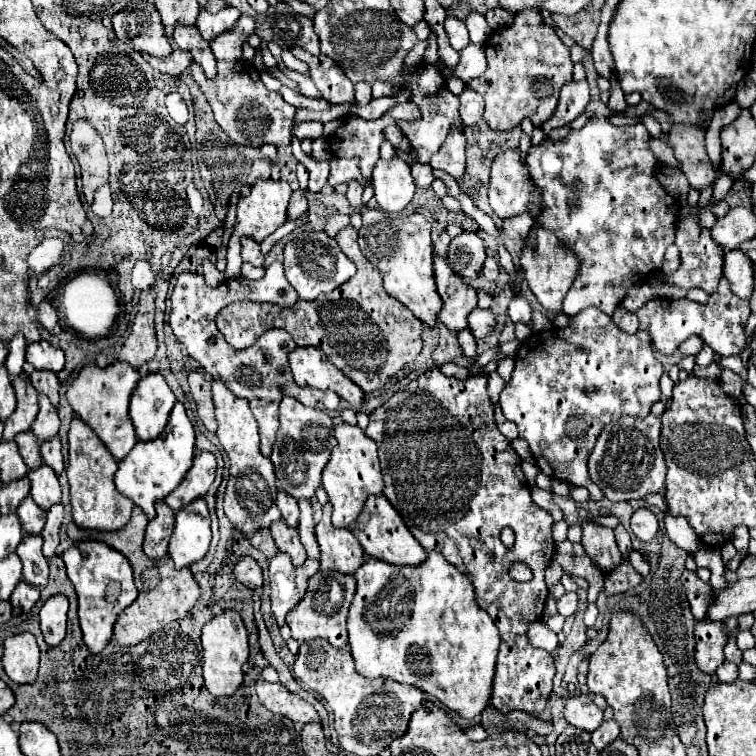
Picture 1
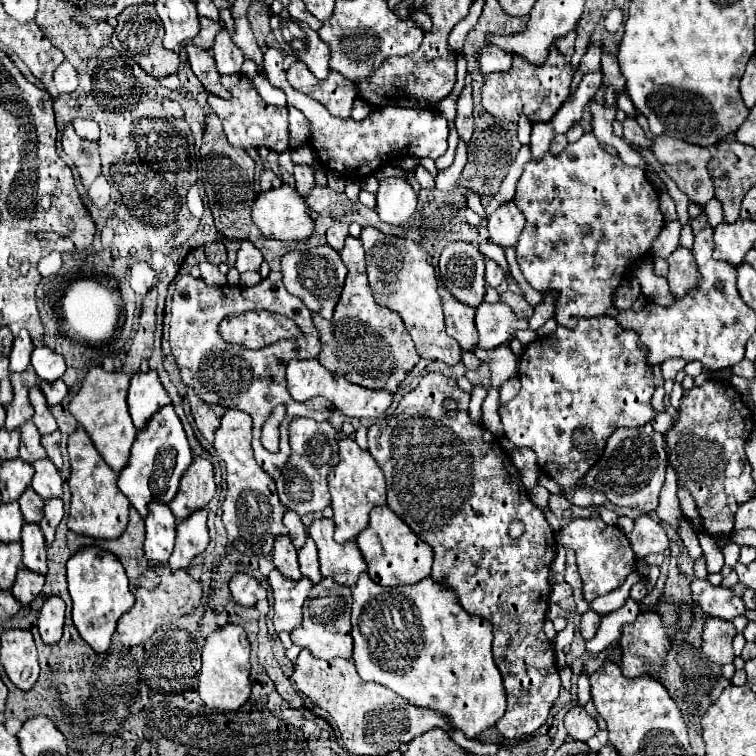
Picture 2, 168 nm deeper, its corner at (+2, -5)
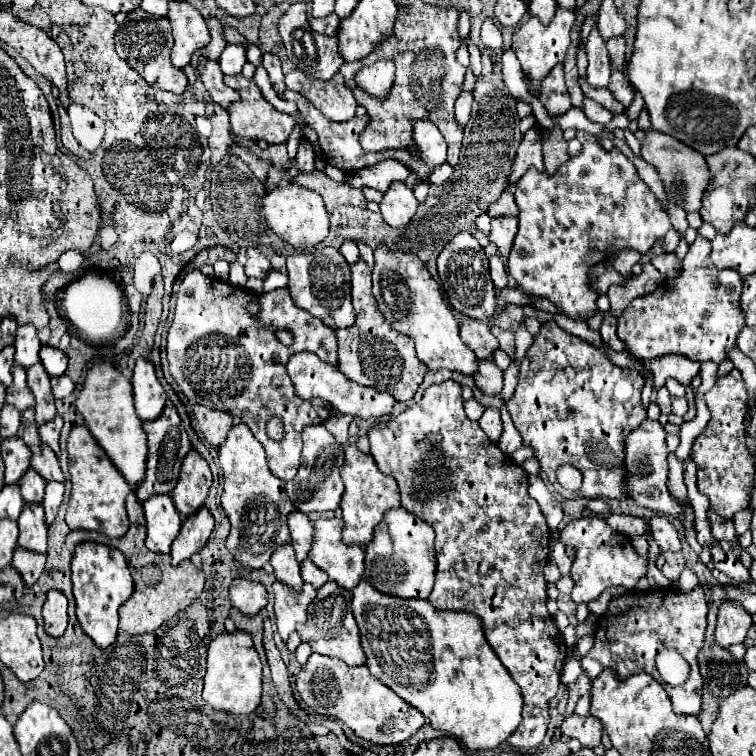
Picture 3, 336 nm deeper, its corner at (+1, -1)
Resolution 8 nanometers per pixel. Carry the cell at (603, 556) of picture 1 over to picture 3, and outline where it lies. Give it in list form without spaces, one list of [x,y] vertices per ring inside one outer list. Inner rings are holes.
[[[588,516],[588,518],[578,518],[572,520],[564,526],[560,532],[560,542],[564,546],[570,546],[576,550],[576,558],[572,564],[572,580],[574,580],[574,590],[572,590],[572,600],[576,604],[584,602],[588,604],[590,600],[596,600],[606,588],[610,586],[624,586],[632,590],[636,582],[646,574],[646,558],[640,558],[632,546],[632,540],[626,534],[620,534],[612,530],[604,518],[600,516]]]

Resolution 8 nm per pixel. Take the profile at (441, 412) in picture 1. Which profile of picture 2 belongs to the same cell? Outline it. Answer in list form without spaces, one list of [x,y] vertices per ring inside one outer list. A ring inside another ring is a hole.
[[[431,372],[401,400],[391,416],[369,428],[369,452],[385,472],[387,506],[421,540],[433,546],[435,562],[431,578],[451,588],[465,612],[479,614],[493,624],[493,656],[507,688],[507,712],[499,720],[497,730],[507,740],[519,740],[545,724],[561,690],[555,650],[543,632],[551,592],[549,574],[557,542],[543,512],[529,502],[527,488],[507,452],[499,448],[489,430],[469,420],[467,406],[469,394],[459,390],[455,380]],[[447,396],[459,402],[457,412],[443,412],[443,398]],[[513,518],[519,518],[525,524],[525,534],[519,540],[513,540],[507,532]]]

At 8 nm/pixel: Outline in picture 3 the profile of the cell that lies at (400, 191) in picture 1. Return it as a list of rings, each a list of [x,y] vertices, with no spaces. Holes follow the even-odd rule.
[[[404,182],[390,184],[380,202],[380,212],[384,216],[384,222],[394,228],[408,224],[416,214],[416,210],[418,210],[418,200]]]

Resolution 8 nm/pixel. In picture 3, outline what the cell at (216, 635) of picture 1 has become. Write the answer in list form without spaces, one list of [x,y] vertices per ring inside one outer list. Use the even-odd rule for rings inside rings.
[[[234,630],[232,634],[218,634],[208,646],[204,694],[202,698],[216,710],[226,710],[232,714],[250,714],[258,708],[262,694],[262,664],[254,650],[248,632]]]

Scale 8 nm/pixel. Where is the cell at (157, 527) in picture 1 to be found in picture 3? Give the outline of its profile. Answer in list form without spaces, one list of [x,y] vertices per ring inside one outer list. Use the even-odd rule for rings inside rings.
[[[168,494],[152,496],[142,506],[146,514],[146,526],[148,526],[146,548],[152,552],[170,554],[170,544],[174,542],[182,522],[172,504],[172,498]]]

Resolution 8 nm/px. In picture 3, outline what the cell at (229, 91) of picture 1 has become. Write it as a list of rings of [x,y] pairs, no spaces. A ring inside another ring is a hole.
[[[236,74],[236,76],[226,76],[226,84],[240,92],[240,100],[232,102],[230,108],[228,108],[232,134],[236,138],[248,138],[248,140],[254,140],[254,142],[266,140],[268,144],[282,144],[282,142],[288,140],[288,136],[290,136],[290,132],[294,130],[294,124],[296,124],[294,118],[290,114],[278,112],[272,104],[268,104],[254,80],[246,80],[242,74]]]

